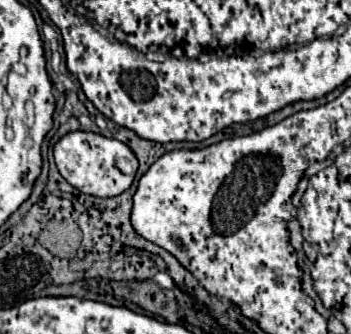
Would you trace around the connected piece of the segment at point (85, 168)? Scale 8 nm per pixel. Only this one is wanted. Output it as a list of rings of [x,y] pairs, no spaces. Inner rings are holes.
[[[74,131],[64,135],[54,147],[54,159],[56,159],[60,175],[72,187],[76,187],[78,191],[86,195],[102,197],[102,199],[124,193],[132,185],[138,171],[138,159],[126,143],[98,135],[98,133],[88,133],[88,131]],[[116,161],[120,161],[122,167],[118,167]]]

